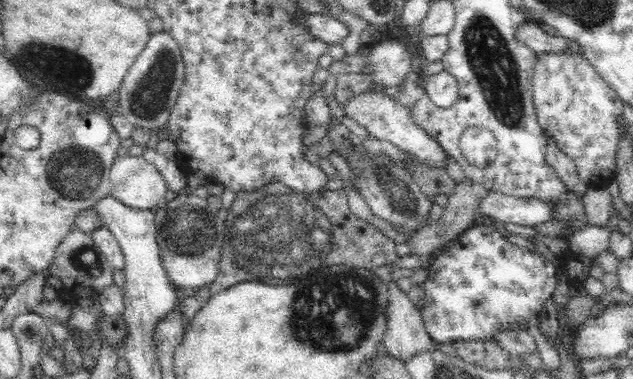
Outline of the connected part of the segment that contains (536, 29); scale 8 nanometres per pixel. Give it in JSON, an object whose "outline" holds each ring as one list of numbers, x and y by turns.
{"outline":[[524,24,518,28,518,37,537,55,542,54,579,54,584,56,580,43,564,36,548,34,540,24]]}

